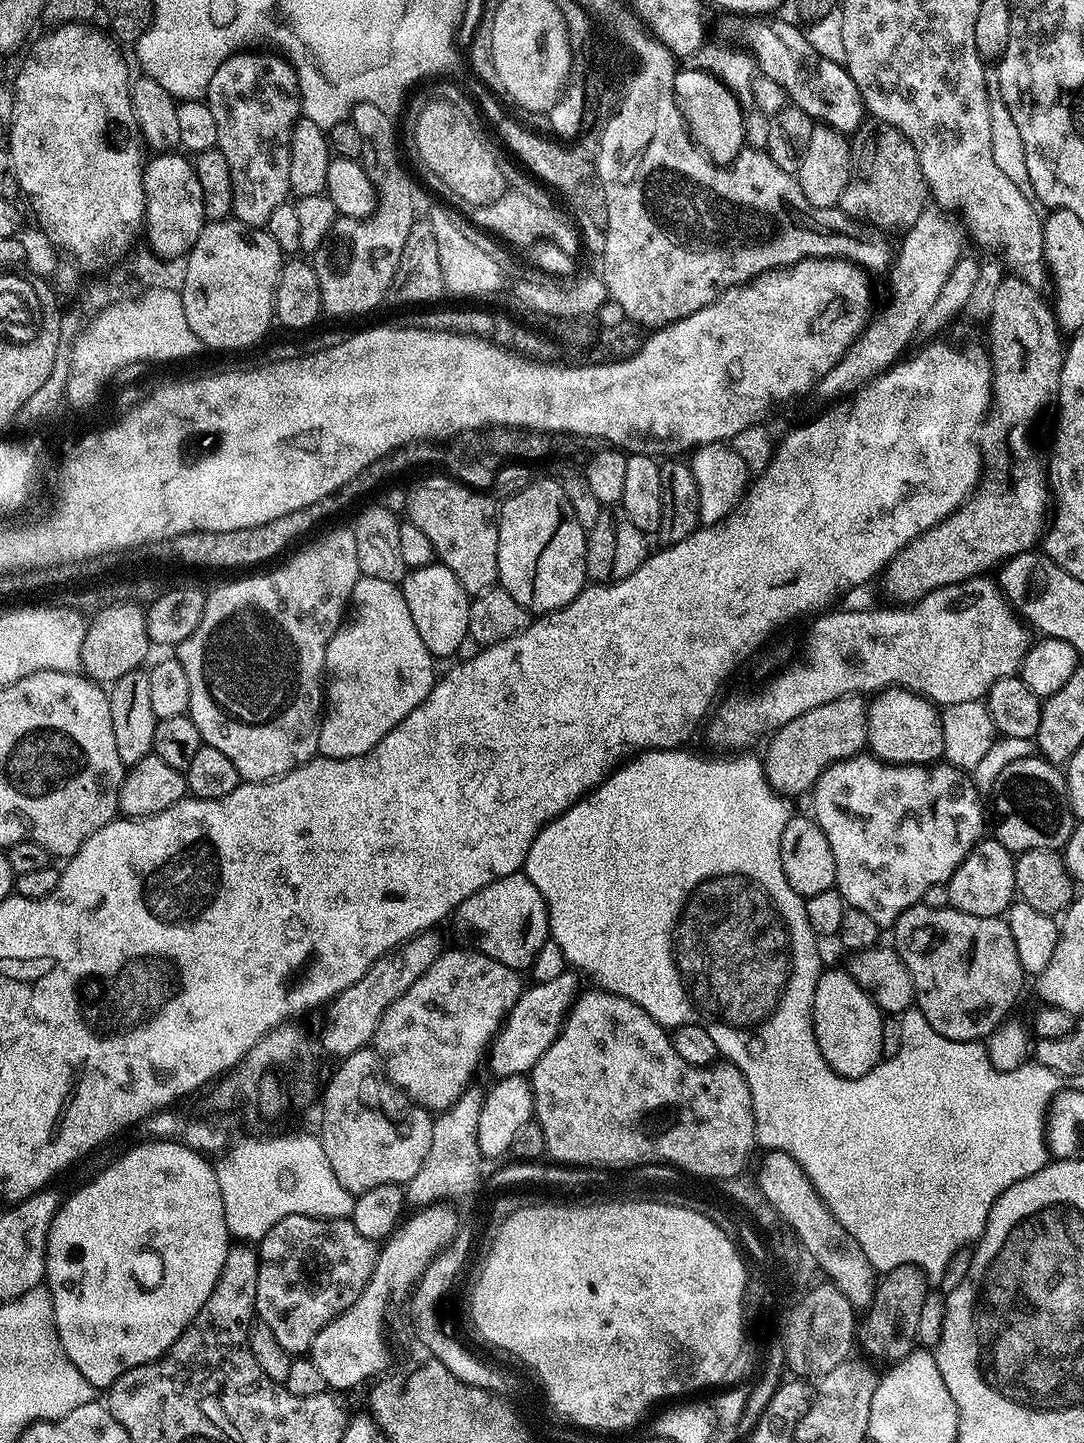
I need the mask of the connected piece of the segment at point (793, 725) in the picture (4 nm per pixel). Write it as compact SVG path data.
M853 694L834 698L834 702L826 702L822 706L814 706L814 710L806 710L806 714L798 714L790 722L771 733L772 741L768 749L762 752L764 773L773 789L785 798L811 793L818 778L831 764L848 760L851 756L859 756L865 751L868 743L868 706L869 701L863 695Z

